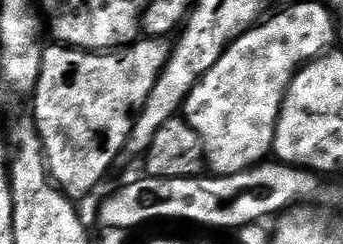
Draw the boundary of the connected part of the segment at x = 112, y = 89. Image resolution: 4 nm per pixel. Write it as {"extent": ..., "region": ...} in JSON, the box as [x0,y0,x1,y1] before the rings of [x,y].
{"extent":[32,37,171,201],"region":[[[142,37],[121,49],[105,53],[80,51],[77,47],[65,45],[50,46],[42,52],[38,84],[32,92],[32,119],[38,129],[42,151],[46,154],[46,170],[49,171],[54,186],[69,199],[81,201],[85,195],[90,195],[97,189],[98,182],[109,173],[118,154],[121,156],[125,152],[134,116],[144,101],[148,101],[148,93],[152,93],[152,85],[156,85],[156,77],[160,77],[168,61],[171,44],[162,37]]]}

